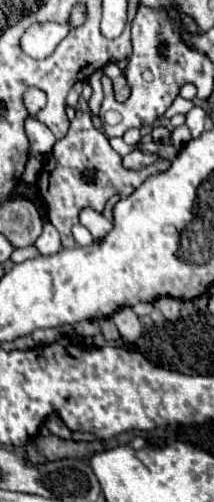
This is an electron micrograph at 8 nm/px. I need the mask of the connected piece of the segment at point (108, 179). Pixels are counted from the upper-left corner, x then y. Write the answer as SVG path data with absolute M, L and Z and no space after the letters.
M77 110L77 116L71 120L67 136L55 142L49 158L43 164L43 174L47 176L47 190L43 184L43 198L49 208L47 216L49 216L49 222L59 230L63 248L75 246L75 240L71 236L71 226L77 224L79 212L83 208L89 206L101 212L113 194L129 196L145 178L167 170L169 164L171 164L169 160L159 158L151 166L139 168L135 172L127 170L121 162L121 156L109 146L109 140L105 138L105 134L93 126L91 116Z

